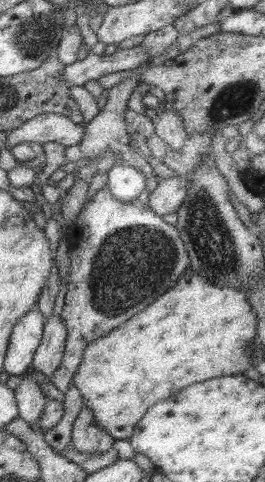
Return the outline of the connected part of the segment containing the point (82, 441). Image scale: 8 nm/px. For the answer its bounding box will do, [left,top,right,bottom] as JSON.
[72,406,116,454]

